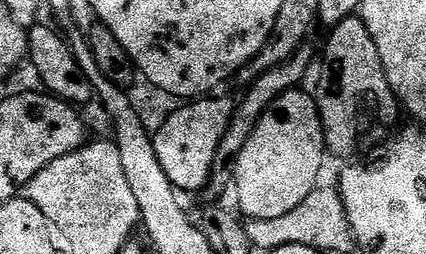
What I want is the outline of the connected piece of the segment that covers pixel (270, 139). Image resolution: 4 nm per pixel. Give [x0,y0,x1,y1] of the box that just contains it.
[234,90,325,220]

